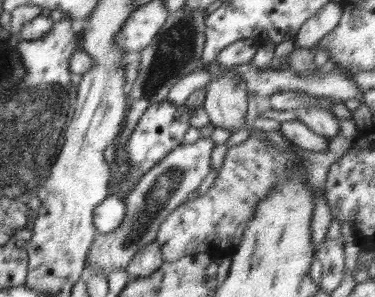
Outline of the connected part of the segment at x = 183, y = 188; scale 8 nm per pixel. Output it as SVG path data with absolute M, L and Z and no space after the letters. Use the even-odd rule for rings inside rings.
M200 137L195 143L176 147L161 159L156 167L149 169L123 199L126 212L121 225L115 231L97 234L93 239L92 248L87 253L85 269L101 272L108 278L113 270L126 268L137 251L153 243L165 218L187 201L189 194L196 191L209 174L214 147L212 137Z

